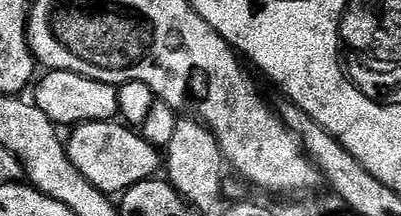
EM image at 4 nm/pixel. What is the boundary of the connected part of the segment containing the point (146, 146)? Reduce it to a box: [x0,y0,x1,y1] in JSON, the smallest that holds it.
[66,120,161,196]

